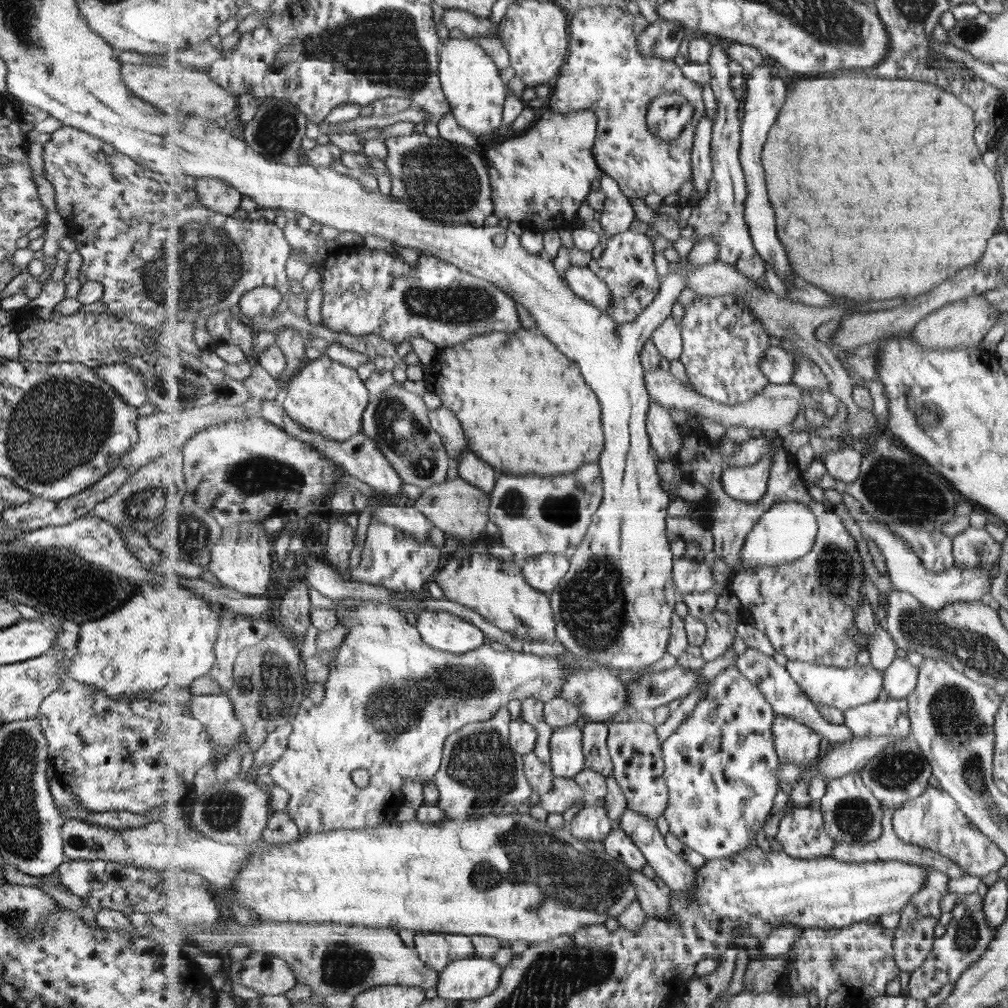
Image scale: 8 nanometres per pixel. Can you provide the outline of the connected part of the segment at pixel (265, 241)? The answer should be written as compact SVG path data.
M61 125L54 130L50 134L50 138L42 144L40 155L43 160L43 176L53 187L53 194L55 194L53 202L56 210L66 220L67 234L73 238L77 247L76 251L82 258L78 272L84 274L87 281L92 280L102 286L102 297L100 300L105 304L105 311L114 314L116 317L127 319L134 325L141 325L151 329L169 323L181 324L184 327L184 323L187 322L187 331L189 334L192 334L196 332L201 321L213 316L213 314L216 315L219 312L228 310L235 304L238 305L241 297L245 293L249 293L251 289L275 287L283 294L287 294L290 291L285 266L287 266L287 260L289 260L289 255L292 254L293 249L291 244L287 242L287 238L285 238L285 232L277 224L264 218L258 221L252 221L247 218L235 219L231 215L227 216L216 210L211 210L200 202L194 180L181 175L169 176L164 173L159 174L157 171L151 172L148 167L117 152L108 142L103 142L99 138L69 126Z

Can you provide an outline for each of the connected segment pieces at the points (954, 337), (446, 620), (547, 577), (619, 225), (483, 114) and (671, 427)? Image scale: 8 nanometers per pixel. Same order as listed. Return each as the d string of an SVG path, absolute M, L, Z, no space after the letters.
M981 295L966 297L932 311L914 326L910 336L925 348L976 347L985 338L985 334L1000 322L1003 313L991 307Z
M445 611L421 613L416 626L427 644L455 654L465 655L485 642L485 634L477 626Z
M545 553L526 559L522 571L537 590L551 594L571 568L570 553Z
M605 174L600 179L599 189L607 196L605 207L600 211L599 222L605 232L605 237L629 230L635 220L635 208L631 206L629 198L624 196L619 183Z
M463 35L449 38L439 46L440 81L458 123L476 136L487 136L501 128L504 104L509 95L505 80L495 60L481 47L477 39Z
M653 398L647 415L647 432L654 448L653 452L660 461L673 462L673 458L683 449L679 426L671 418L669 410Z

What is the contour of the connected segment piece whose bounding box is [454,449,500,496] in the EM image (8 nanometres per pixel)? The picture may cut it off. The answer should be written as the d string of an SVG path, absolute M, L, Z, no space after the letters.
M471 449L459 460L458 465L454 465L454 475L460 476L473 486L479 487L491 496L500 473L491 464L483 462L477 458Z

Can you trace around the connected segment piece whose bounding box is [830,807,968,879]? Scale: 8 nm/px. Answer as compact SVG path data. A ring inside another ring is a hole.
M883 808L883 834L879 840L868 842L867 844L847 844L836 843L833 850L830 852L830 856L848 863L864 863L871 861L888 861L888 860L900 860L901 862L913 863L918 865L932 866L933 869L941 871L950 877L951 879L965 878L968 876L967 872L963 870L956 862L943 856L940 852L932 851L929 849L922 849L920 846L906 843L901 840L892 826L892 811L888 808Z

